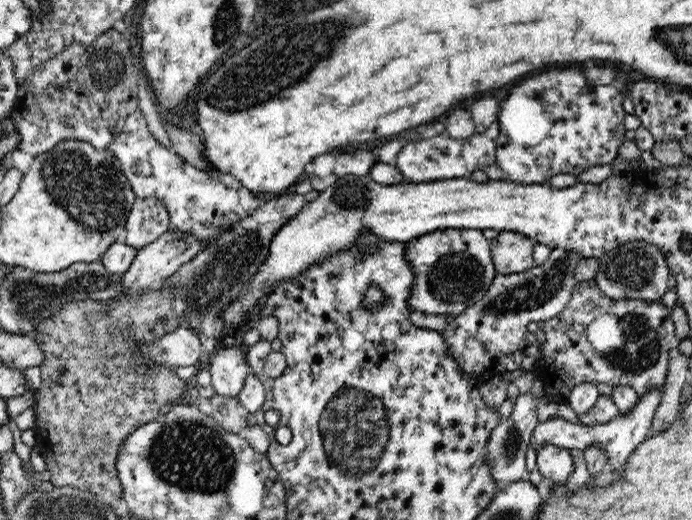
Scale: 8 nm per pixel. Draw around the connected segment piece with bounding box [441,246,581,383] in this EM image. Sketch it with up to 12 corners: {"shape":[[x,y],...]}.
{"shape":[[581,256],[497,273],[441,332],[476,383],[518,370],[526,326],[556,319]]}

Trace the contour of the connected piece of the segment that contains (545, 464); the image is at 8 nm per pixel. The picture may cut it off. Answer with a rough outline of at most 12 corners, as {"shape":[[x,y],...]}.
{"shape":[[542,444],[535,450],[541,476],[565,484],[574,470],[569,449]]}

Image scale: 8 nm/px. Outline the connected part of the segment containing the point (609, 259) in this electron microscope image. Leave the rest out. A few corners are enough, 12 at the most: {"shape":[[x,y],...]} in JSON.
{"shape":[[640,239],[600,257],[594,279],[614,300],[661,300],[670,267]]}

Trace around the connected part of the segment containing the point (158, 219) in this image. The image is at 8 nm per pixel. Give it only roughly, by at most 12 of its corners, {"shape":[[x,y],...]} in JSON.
{"shape":[[136,198],[124,243],[138,252],[168,231],[162,199]]}

